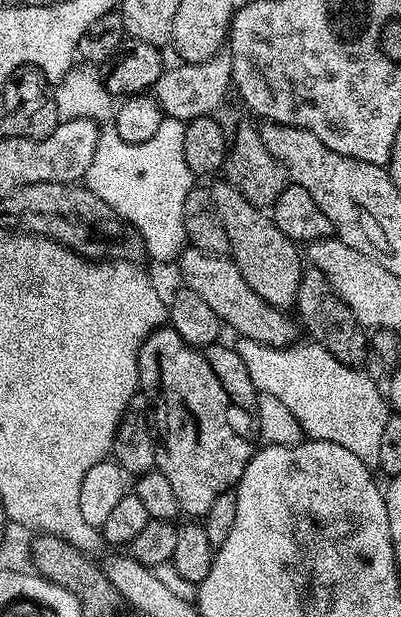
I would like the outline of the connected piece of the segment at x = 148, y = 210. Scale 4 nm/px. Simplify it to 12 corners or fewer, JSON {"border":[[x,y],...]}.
{"border":[[183,120],[141,144],[101,131],[86,187],[142,234],[186,247]]}

